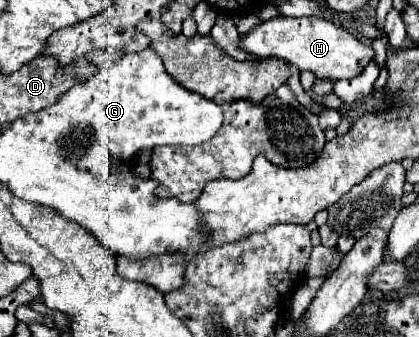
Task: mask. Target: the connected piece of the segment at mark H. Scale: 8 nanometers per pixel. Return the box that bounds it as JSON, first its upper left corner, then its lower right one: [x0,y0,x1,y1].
[238,16,374,78]

